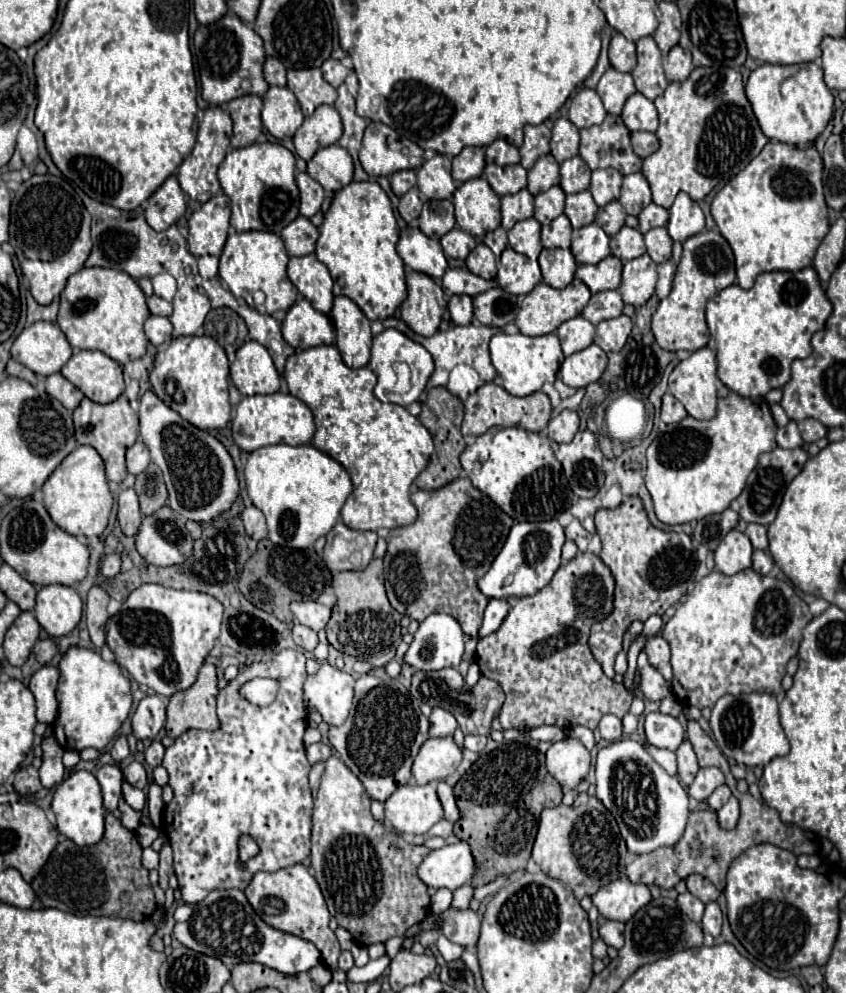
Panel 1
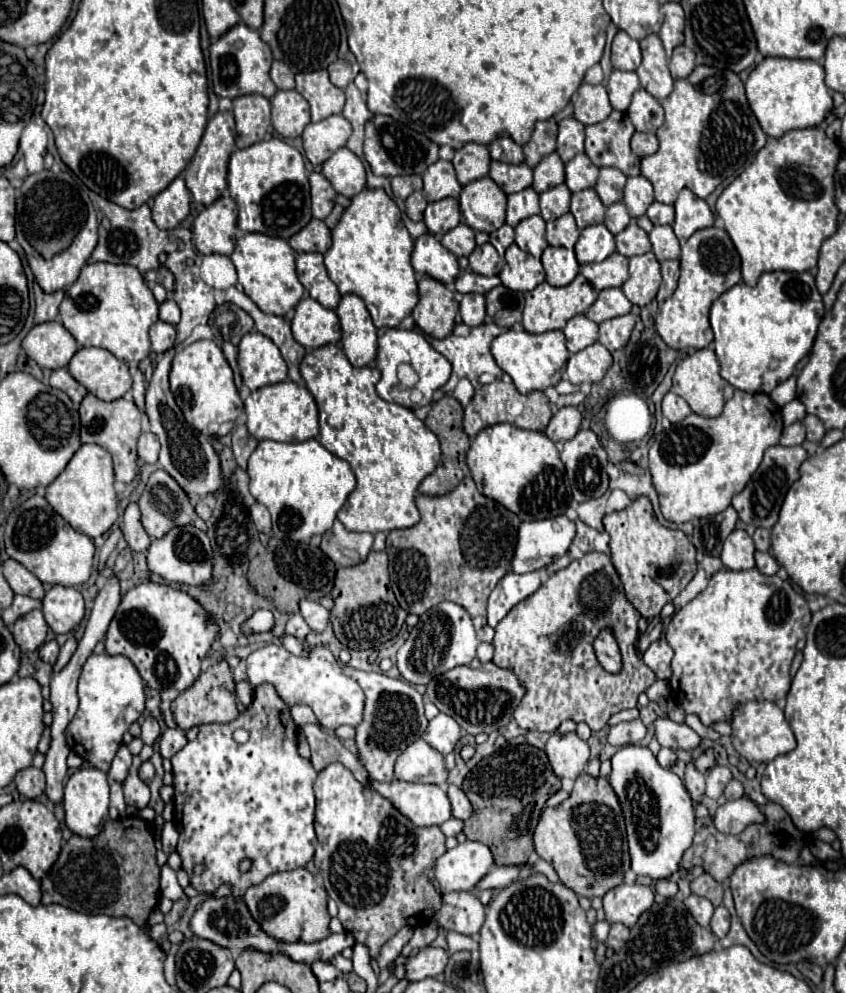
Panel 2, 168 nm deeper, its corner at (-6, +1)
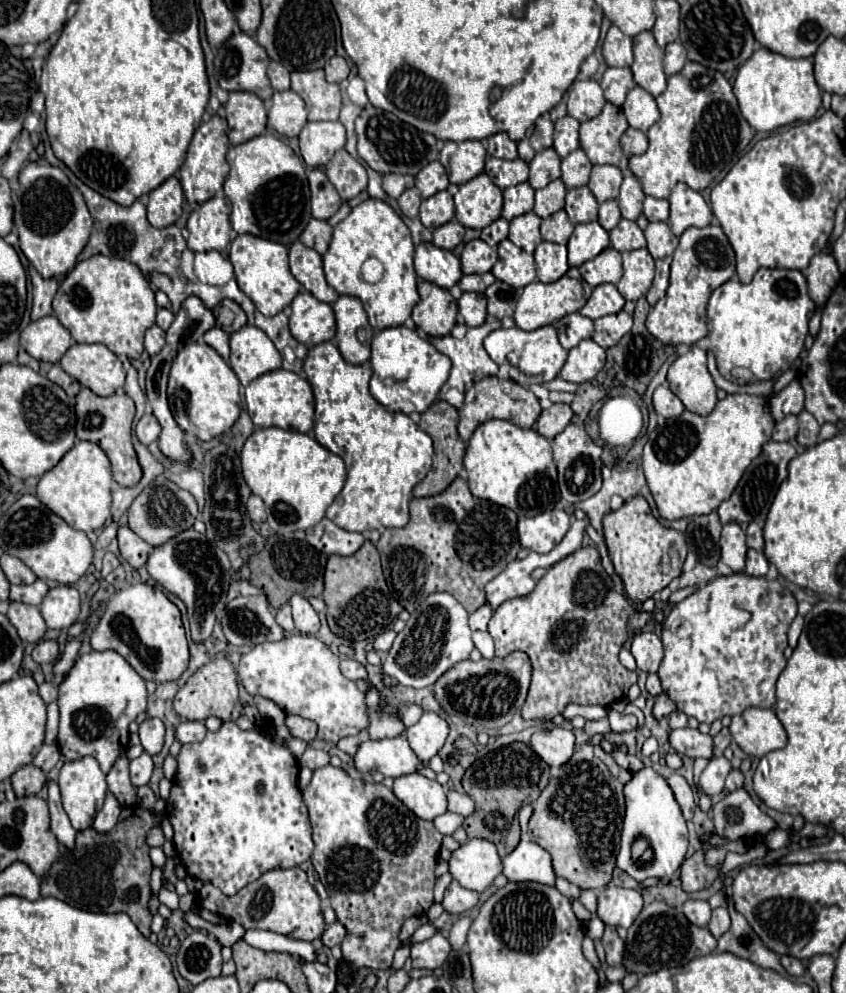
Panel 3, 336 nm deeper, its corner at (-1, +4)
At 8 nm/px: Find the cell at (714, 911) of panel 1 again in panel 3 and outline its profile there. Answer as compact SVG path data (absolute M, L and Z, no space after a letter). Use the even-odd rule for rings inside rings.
M720 907L720 909L714 909L712 911L712 919L710 919L708 929L710 929L710 933L716 939L730 929L730 915L728 915L728 909L726 907Z

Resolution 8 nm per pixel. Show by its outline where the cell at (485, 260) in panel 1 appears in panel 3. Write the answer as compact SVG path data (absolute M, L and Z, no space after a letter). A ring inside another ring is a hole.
M474 239L474 241L464 243L464 249L460 253L462 271L466 275L470 275L470 273L488 273L494 267L496 259L498 259L498 255L482 239Z

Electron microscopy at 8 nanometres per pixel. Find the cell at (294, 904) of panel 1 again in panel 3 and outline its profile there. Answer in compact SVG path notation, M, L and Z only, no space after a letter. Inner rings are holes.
M300 867L266 871L232 897L222 895L222 891L218 891L212 883L204 883L198 893L198 905L220 917L240 923L244 929L268 929L290 939L302 939L310 943L320 939L322 931L326 929L320 897Z

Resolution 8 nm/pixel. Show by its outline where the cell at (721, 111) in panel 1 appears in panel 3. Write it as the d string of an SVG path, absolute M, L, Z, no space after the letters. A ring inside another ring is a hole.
M688 61L680 73L668 77L668 89L656 97L656 103L662 119L646 133L650 143L648 151L644 155L628 159L628 169L638 177L644 193L650 197L668 199L672 187L680 181L694 191L706 189L726 167L740 159L752 139L752 129L738 109L738 101L732 93L732 85L728 83L728 79L720 71L712 71L700 63Z

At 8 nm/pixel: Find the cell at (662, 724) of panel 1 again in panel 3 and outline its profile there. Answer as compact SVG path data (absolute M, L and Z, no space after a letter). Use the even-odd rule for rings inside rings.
M692 727L674 729L670 733L670 745L678 753L684 753L692 759L696 759L696 757L710 759L712 757L712 737L700 733L698 729L692 729Z

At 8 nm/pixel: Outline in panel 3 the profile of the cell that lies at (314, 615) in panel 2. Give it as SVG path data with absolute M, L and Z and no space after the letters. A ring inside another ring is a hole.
M292 595L290 605L292 605L292 617L294 617L296 629L306 635L316 635L320 629L320 619L318 619L318 613L308 603L308 599L300 595Z

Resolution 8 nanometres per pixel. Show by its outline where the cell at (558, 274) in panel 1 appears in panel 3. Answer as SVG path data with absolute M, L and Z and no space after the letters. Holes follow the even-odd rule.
M542 241L534 251L538 281L552 283L552 281L558 281L562 275L566 275L568 271L566 255L568 255L566 245Z

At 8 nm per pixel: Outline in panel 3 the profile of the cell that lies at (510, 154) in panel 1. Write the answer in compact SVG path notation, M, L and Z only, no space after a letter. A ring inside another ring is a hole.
M496 133L496 135L488 137L486 149L488 149L488 155L492 155L492 157L500 157L500 159L516 159L518 157L516 141L512 141L506 133Z

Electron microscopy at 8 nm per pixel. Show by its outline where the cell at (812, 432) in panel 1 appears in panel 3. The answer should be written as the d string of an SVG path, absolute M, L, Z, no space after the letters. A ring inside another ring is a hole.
M802 411L802 413L798 415L798 425L800 425L800 429L798 429L796 441L798 441L800 445L804 445L804 447L816 445L816 443L818 443L820 425L818 425L818 421L814 419L814 415L810 415L808 411Z

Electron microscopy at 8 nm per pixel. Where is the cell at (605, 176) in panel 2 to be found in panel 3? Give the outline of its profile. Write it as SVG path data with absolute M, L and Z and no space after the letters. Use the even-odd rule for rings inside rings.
M594 165L588 181L590 191L594 193L598 203L618 197L618 189L622 183L622 171L614 165Z

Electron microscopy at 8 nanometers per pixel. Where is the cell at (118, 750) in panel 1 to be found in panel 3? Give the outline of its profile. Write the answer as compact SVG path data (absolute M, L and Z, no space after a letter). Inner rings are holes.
M122 755L116 765L112 767L112 771L108 773L108 791L118 799L120 807L126 805L134 805L136 803L136 789L130 783L130 775L128 775L128 757Z

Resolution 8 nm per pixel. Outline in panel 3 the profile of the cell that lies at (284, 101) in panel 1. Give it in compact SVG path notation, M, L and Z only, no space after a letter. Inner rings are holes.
M280 91L272 97L272 107L268 111L268 123L284 137L298 137L306 125L306 103L298 93Z

